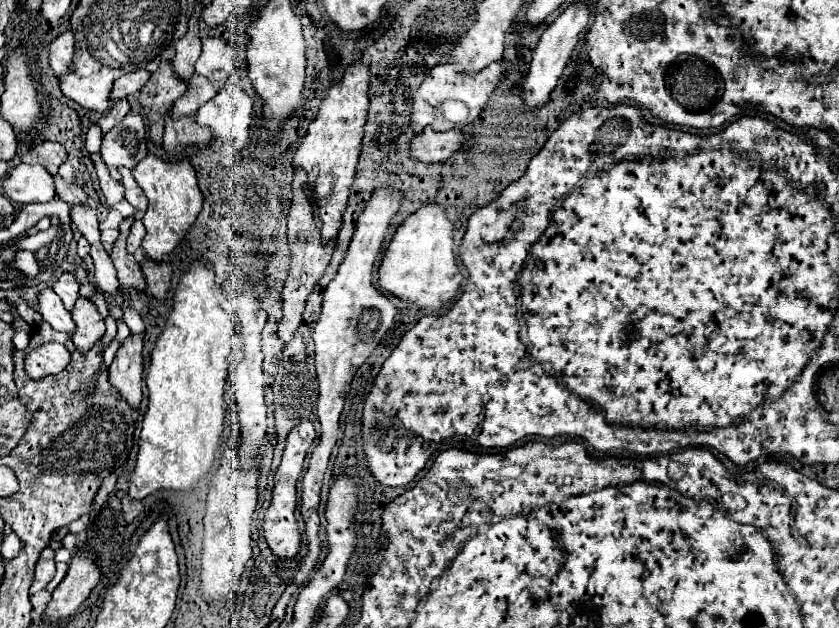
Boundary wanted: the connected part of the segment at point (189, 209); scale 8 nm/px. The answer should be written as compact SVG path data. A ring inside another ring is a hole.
M148 153L132 171L136 183L142 187L142 191L148 197L148 209L142 215L142 223L146 227L146 237L142 241L142 249L146 255L154 261L162 261L164 255L172 253L172 249L180 243L186 229L194 223L196 215L202 209L202 193L196 183L196 169L190 165L190 161L178 159L178 161L166 161L152 153Z

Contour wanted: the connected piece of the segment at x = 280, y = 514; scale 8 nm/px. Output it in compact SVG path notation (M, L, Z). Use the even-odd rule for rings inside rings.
M308 421L298 423L296 427L292 427L290 433L288 433L288 439L286 439L286 447L284 447L284 453L282 453L280 467L274 473L272 503L264 513L262 531L264 531L264 539L266 539L268 547L270 547L270 551L278 559L294 557L298 553L298 547L300 547L300 531L298 531L298 521L294 517L294 511L296 511L296 481L298 481L298 475L300 475L302 465L304 465L304 457L306 457L306 453L310 449L314 437L316 437L314 425L308 423Z

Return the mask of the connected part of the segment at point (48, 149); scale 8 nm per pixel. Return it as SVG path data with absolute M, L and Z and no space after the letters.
M44 141L44 143L34 145L28 153L20 155L20 161L28 163L28 165L36 165L38 163L38 165L46 167L48 173L56 175L58 167L66 161L66 149L60 143Z

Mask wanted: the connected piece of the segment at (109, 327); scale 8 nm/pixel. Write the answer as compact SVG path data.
M109 315L105 319L105 326L106 326L106 331L105 331L104 336L102 337L102 340L104 343L104 351L110 346L110 341L112 341L112 339L117 334L116 320Z

